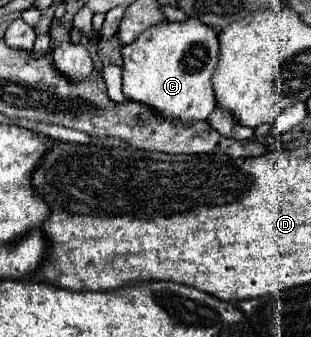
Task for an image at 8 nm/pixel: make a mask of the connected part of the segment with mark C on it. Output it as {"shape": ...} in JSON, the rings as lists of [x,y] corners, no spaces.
{"shape":[[[187,18],[183,22],[163,22],[161,26],[151,26],[135,42],[123,44],[123,94],[133,102],[143,102],[155,108],[159,114],[169,118],[189,120],[207,120],[217,100],[213,98],[213,70],[219,58],[219,38],[213,28],[197,22],[197,18]]]}

